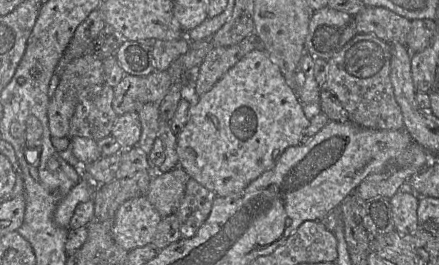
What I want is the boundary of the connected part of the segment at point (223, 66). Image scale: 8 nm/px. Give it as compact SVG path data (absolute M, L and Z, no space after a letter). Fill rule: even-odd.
M255 33L236 45L212 48L199 66L196 93L201 96L210 91L230 68L253 50L264 50Z

